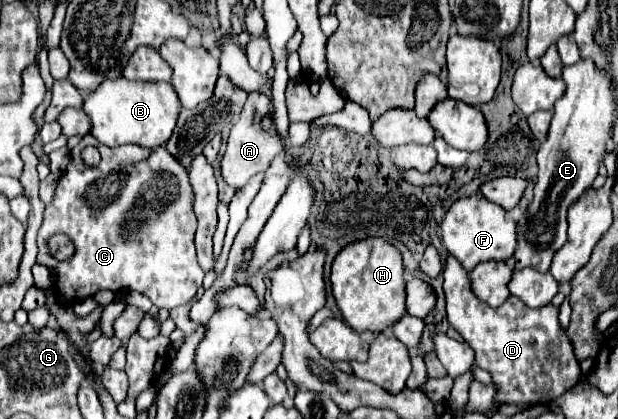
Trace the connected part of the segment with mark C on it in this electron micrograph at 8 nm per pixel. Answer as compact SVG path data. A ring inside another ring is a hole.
M87 135L81 143L71 149L71 161L57 181L57 189L53 201L45 205L43 225L37 233L37 263L51 269L55 275L55 289L67 301L81 301L85 297L93 297L97 291L109 289L113 293L123 289L133 289L147 295L155 307L173 309L179 305L187 305L203 283L203 269L197 263L193 233L197 227L197 219L193 213L193 189L185 167L171 157L165 147L157 147L151 155L135 165L123 165L119 171L111 171L111 149L99 145L95 137ZM93 145L101 153L101 163L97 167L87 167L81 159L81 147ZM55 233L65 233L75 243L75 255L63 263L63 267L51 267L47 253L47 239Z

